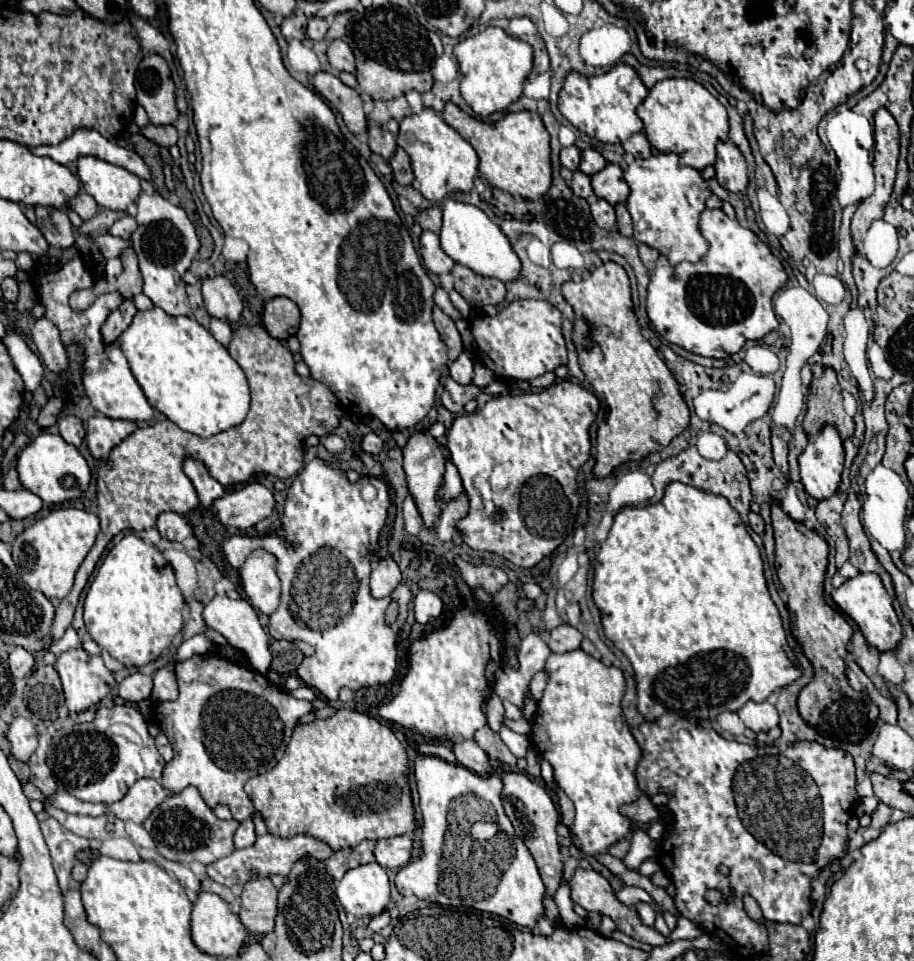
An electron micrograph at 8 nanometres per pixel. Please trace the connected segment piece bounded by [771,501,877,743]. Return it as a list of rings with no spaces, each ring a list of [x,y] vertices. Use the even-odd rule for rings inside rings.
[[[777,501],[771,503],[771,519],[775,529],[775,569],[783,591],[789,595],[787,609],[791,615],[791,631],[793,637],[801,643],[805,657],[813,665],[813,681],[799,693],[799,713],[825,737],[841,743],[861,741],[875,725],[877,707],[869,699],[861,699],[861,693],[853,691],[845,677],[843,657],[847,655],[845,647],[853,635],[853,629],[845,621],[845,617],[831,609],[823,599],[823,579],[827,569],[829,545],[815,531],[785,515]]]

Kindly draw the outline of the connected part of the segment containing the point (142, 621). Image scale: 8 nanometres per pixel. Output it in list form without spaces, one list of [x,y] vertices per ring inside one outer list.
[[[125,535],[107,553],[85,597],[85,627],[91,639],[125,667],[143,667],[171,647],[183,627],[183,595],[171,563],[159,549]]]

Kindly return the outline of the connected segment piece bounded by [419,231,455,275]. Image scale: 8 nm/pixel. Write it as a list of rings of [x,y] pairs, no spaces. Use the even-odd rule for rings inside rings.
[[[423,231],[421,235],[421,249],[419,249],[425,267],[435,273],[435,275],[445,275],[451,271],[451,267],[455,265],[455,261],[451,257],[447,257],[447,253],[443,253],[441,245],[439,245],[439,235],[431,233],[431,231]]]

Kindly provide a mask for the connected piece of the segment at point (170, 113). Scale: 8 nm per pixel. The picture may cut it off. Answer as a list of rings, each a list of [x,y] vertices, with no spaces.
[[[147,55],[135,73],[137,103],[149,115],[153,125],[171,125],[179,111],[175,105],[175,85],[169,67],[161,55]]]

